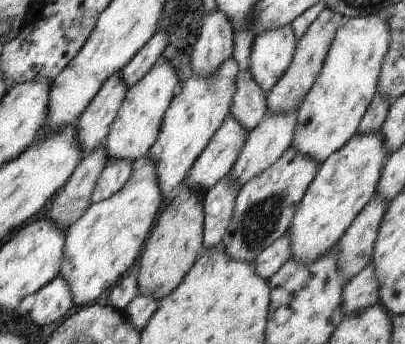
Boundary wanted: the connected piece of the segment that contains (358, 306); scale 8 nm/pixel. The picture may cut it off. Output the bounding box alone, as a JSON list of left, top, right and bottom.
[342,263,379,313]

